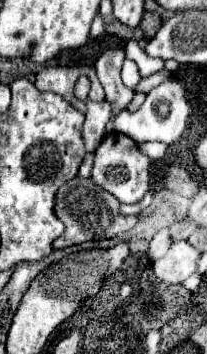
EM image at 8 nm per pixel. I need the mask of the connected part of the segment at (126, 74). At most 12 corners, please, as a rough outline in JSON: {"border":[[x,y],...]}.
{"border":[[124,60],[121,78],[124,85],[134,89],[141,80],[137,63]]}

